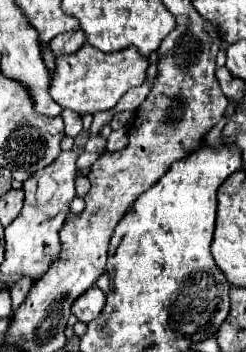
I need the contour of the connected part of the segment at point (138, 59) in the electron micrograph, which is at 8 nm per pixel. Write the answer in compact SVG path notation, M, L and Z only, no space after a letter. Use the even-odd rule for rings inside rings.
M85 42L75 54L57 56L57 70L49 94L61 108L71 108L79 114L97 114L111 110L127 90L141 86L147 76L147 66L147 58L143 58L135 46L107 54Z

